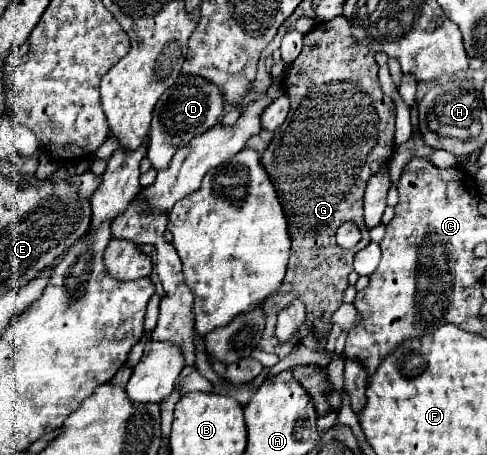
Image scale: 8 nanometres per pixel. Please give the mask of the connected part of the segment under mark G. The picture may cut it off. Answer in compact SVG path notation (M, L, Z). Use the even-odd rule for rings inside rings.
M344 16L318 22L304 36L304 48L288 66L282 86L290 98L290 112L286 122L274 132L260 162L286 214L292 248L282 288L262 304L266 328L258 348L268 352L270 346L278 344L274 338L276 316L296 298L306 304L308 324L288 344L274 346L272 352L280 358L290 354L308 334L318 340L330 334L332 314L340 308L344 290L348 288L348 274L354 270L352 258L370 242L362 218L362 196L368 180L394 154L396 120L394 104L386 102L378 82L374 52L354 42L350 22ZM344 222L354 222L362 232L362 240L350 250L340 248L334 238L338 226Z

